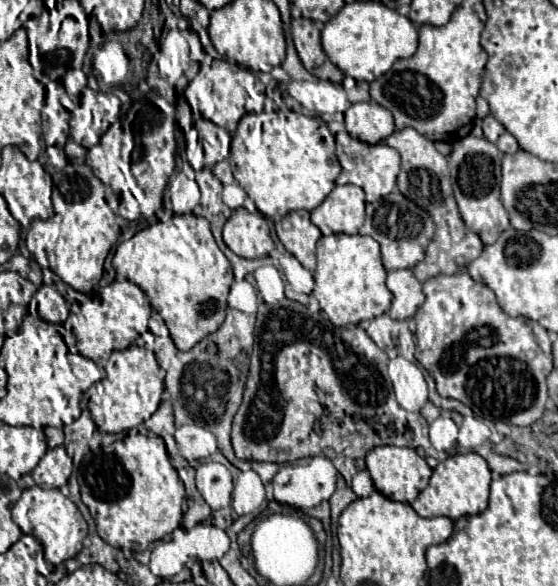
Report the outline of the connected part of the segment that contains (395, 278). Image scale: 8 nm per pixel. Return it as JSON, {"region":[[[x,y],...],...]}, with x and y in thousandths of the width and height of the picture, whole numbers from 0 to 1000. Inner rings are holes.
{"region":[[[711,459],[694,466],[694,490],[704,500],[704,517],[697,527],[697,541],[704,544],[733,544],[758,520],[762,503],[754,483],[740,469],[737,459]]]}

